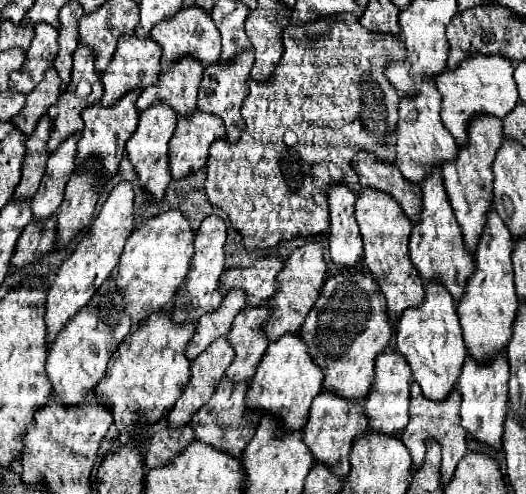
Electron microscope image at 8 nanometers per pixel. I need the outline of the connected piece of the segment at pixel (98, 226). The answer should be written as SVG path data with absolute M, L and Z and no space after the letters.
M120 183L112 189L110 197L106 199L104 207L98 213L98 217L94 219L92 227L82 237L76 251L62 263L62 267L58 269L58 273L56 273L56 277L48 289L46 313L44 313L44 321L48 327L48 335L46 335L48 347L54 343L58 333L66 327L66 323L82 307L86 307L86 303L90 303L92 295L112 275L114 267L118 265L122 247L132 233L132 227L134 227L134 193L132 193L132 187L128 183Z

